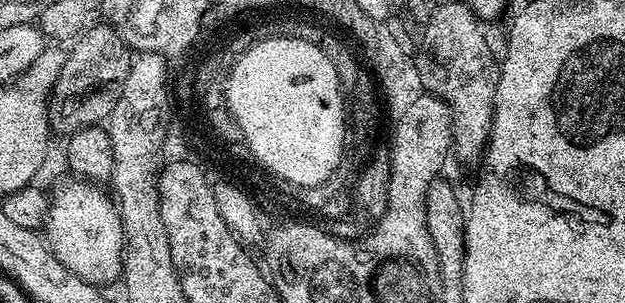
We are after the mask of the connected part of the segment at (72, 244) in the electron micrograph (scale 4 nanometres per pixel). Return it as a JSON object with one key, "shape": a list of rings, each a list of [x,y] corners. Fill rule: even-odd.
{"shape":[[[85,179],[62,181],[48,197],[48,208],[44,222],[44,240],[51,251],[60,259],[64,267],[68,267],[77,277],[99,287],[106,287],[109,281],[117,282],[122,275],[122,255],[124,242],[122,239],[122,220],[118,214],[118,206],[105,188],[97,189],[97,184]]]}

